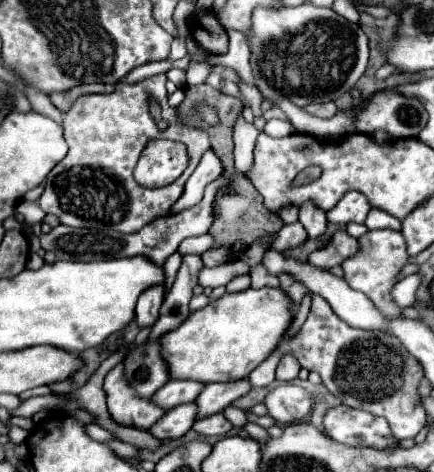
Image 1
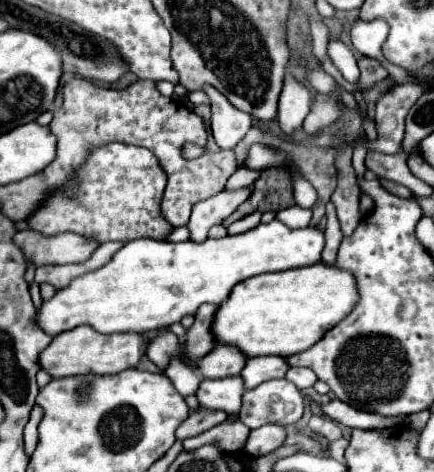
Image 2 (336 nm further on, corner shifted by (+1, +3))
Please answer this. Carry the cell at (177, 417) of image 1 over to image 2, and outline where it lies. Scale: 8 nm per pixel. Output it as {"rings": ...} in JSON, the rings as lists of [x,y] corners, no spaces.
{"rings":[[[239,376],[221,378],[221,380],[203,380],[197,390],[197,400],[203,408],[237,414],[241,408],[243,392],[245,388]]]}

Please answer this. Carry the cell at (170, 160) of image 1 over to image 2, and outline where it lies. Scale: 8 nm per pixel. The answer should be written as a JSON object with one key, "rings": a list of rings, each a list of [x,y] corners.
{"rings":[[[113,142],[95,148],[89,154],[85,166],[79,168],[77,198],[55,192],[29,218],[29,226],[31,230],[47,236],[71,230],[77,234],[95,236],[99,242],[127,238],[165,238],[173,230],[173,226],[167,226],[159,214],[165,184],[167,176],[151,150]]]}

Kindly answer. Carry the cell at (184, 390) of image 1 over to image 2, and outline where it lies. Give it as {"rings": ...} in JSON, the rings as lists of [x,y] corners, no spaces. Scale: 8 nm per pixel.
{"rings":[[[217,344],[207,356],[195,362],[195,368],[201,372],[203,378],[227,378],[237,376],[243,370],[245,356],[239,350],[233,350],[231,346]]]}

